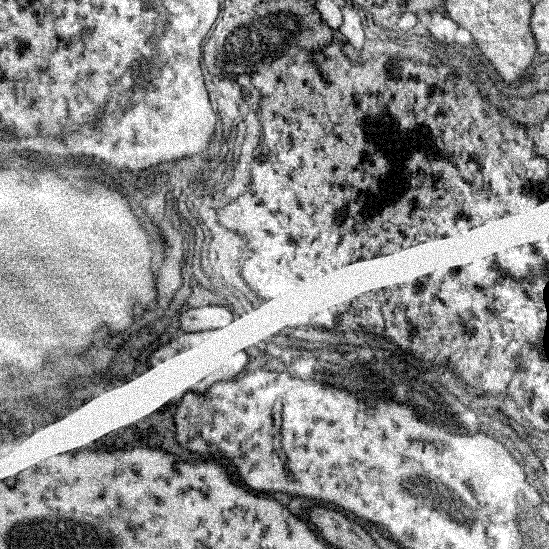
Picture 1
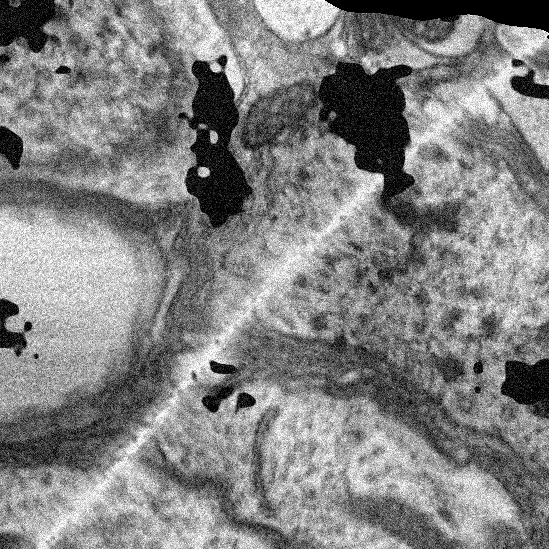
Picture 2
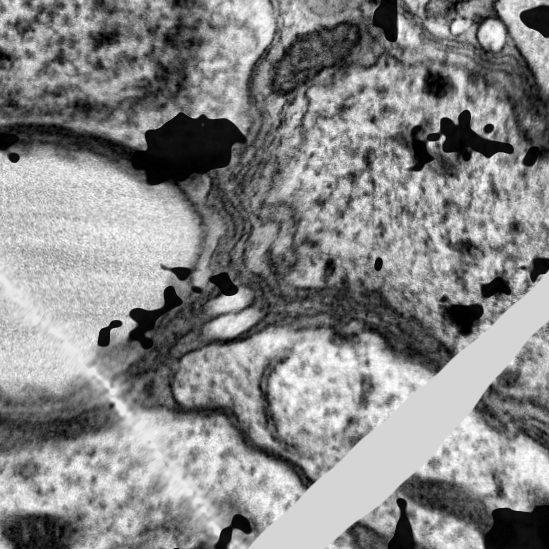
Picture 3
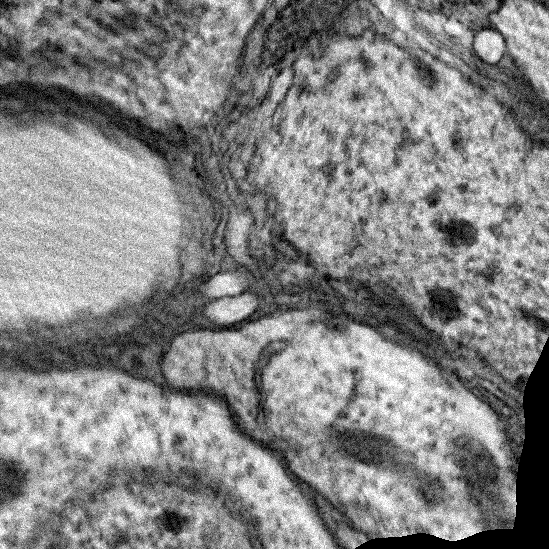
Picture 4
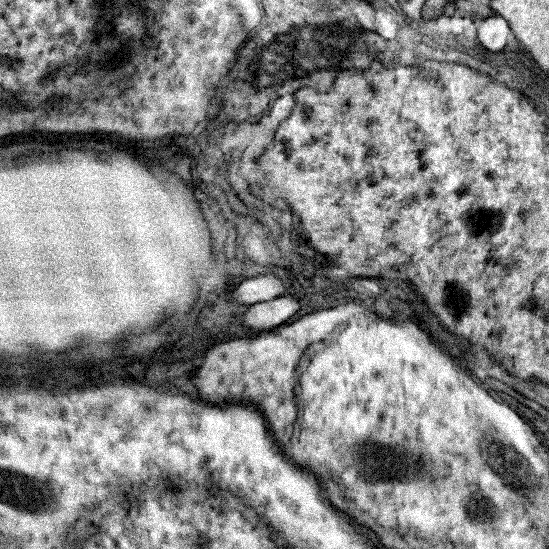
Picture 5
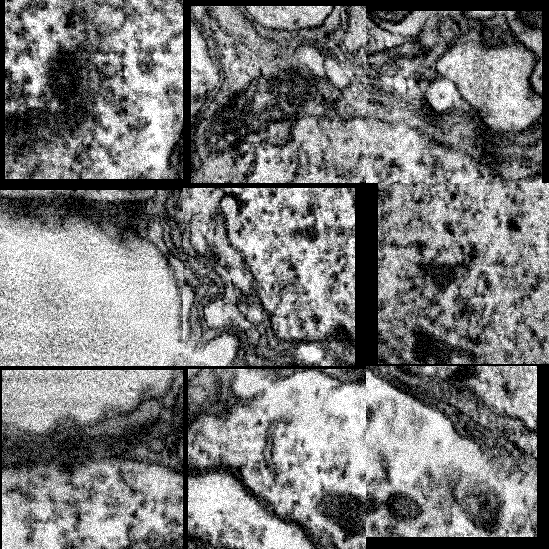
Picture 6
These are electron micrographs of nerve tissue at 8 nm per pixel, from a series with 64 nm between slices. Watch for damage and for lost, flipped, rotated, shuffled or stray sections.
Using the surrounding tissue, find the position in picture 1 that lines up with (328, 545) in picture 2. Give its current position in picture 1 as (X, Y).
(363, 517)

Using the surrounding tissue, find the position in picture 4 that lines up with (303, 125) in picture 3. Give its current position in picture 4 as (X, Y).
(286, 102)

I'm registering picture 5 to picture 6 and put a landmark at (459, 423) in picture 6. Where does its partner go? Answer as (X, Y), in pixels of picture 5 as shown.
(492, 387)

